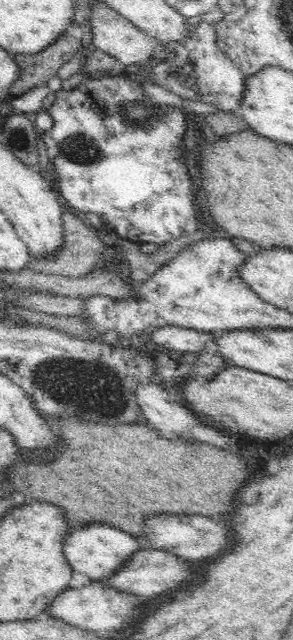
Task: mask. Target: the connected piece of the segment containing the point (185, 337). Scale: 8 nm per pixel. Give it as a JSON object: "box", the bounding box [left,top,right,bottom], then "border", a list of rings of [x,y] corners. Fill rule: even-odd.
{"box":[150,326,216,353],"border":[[[163,326],[150,334],[151,340],[159,348],[168,350],[172,348],[183,353],[201,353],[203,350],[209,350],[213,348],[216,337],[215,332],[205,332],[179,326]]]}

